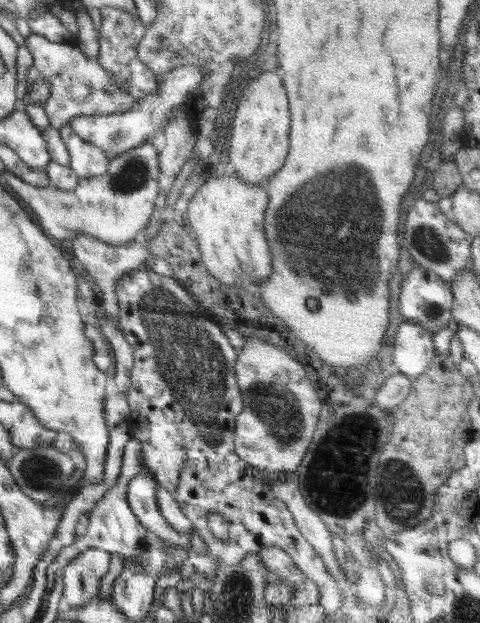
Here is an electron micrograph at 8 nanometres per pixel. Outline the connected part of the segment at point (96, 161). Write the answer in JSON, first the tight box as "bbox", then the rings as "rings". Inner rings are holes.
{"bbox":[59,124,110,179],"rings":[[[69,124],[63,125],[59,132],[69,151],[69,166],[75,171],[79,179],[106,173],[110,159],[103,149],[91,143],[86,143],[79,135],[74,133]]]}

